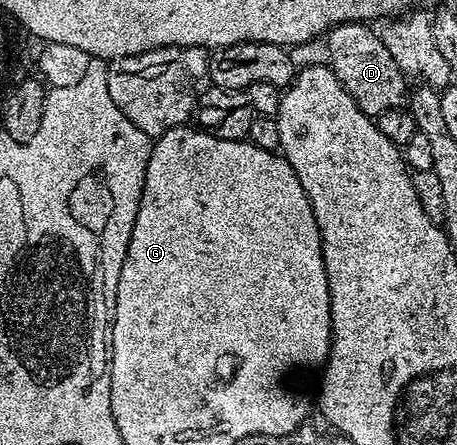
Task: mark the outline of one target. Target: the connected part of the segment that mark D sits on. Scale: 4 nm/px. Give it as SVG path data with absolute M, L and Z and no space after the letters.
M339 23L327 32L331 72L341 85L357 101L359 108L372 117L385 113L385 109L403 107L409 99L408 76L393 61L389 49L385 49L383 36L374 26L367 23Z

